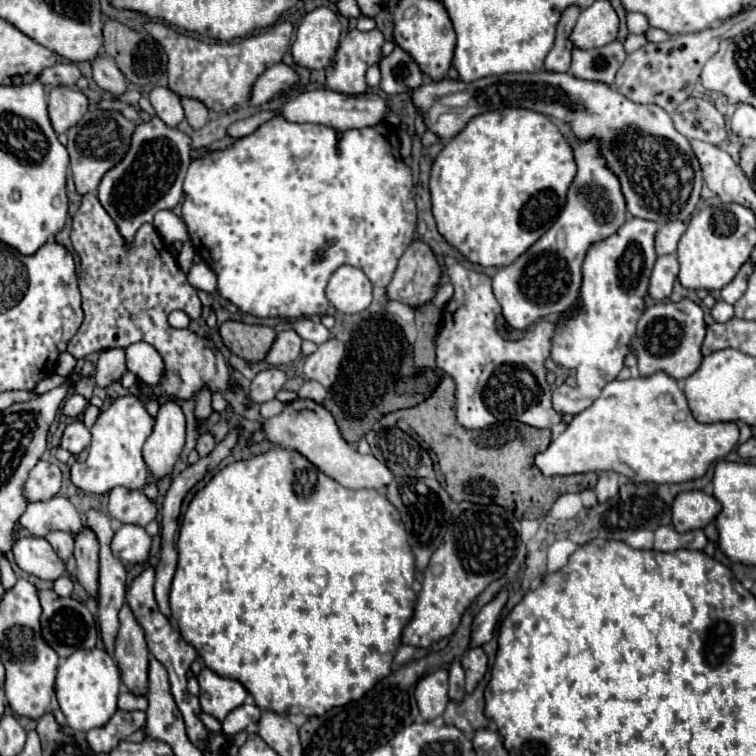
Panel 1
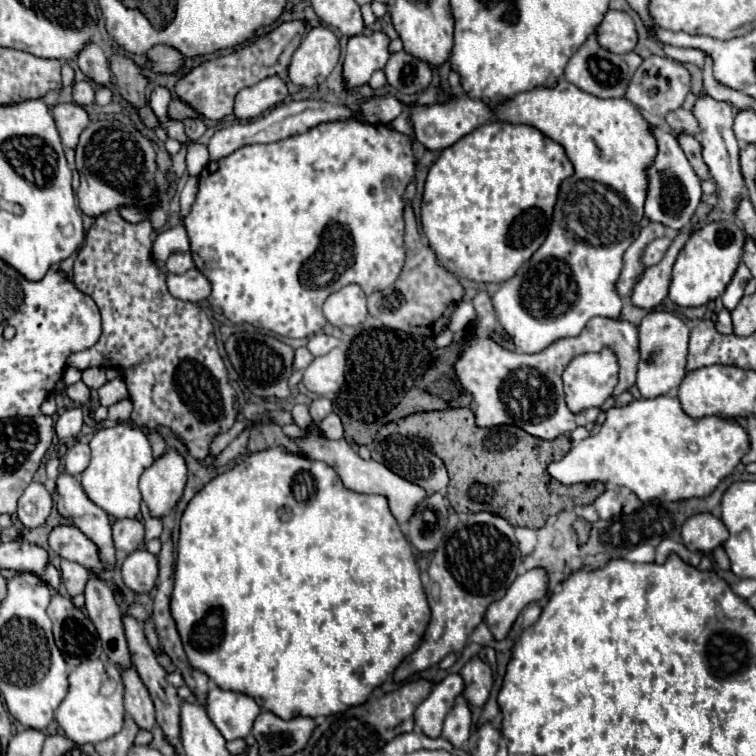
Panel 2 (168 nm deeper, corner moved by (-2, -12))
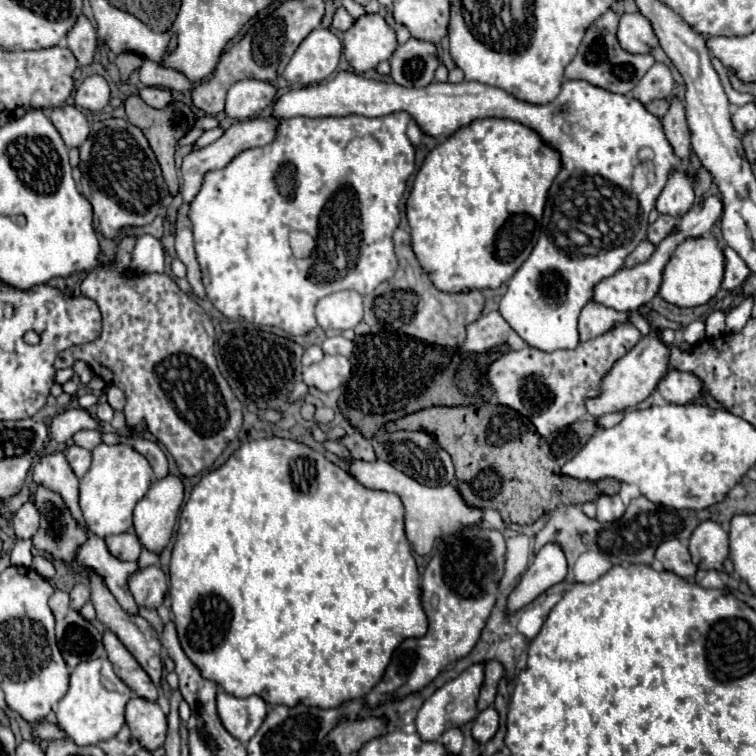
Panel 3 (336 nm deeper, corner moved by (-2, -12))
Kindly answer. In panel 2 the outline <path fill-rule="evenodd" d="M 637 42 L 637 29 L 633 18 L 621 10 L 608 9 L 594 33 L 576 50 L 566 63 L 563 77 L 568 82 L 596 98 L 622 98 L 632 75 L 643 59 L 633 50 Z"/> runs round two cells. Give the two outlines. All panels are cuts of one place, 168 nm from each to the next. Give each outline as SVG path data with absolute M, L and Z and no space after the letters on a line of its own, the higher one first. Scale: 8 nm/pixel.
M608 9L594 33L598 45L608 52L623 55L635 50L637 29L627 12Z
M593 33L568 60L563 77L574 86L577 86L577 88L580 88L580 90L587 94L592 94L596 98L622 98L633 73L640 67L642 62L643 59L634 51L622 55L604 50L598 45L595 33Z

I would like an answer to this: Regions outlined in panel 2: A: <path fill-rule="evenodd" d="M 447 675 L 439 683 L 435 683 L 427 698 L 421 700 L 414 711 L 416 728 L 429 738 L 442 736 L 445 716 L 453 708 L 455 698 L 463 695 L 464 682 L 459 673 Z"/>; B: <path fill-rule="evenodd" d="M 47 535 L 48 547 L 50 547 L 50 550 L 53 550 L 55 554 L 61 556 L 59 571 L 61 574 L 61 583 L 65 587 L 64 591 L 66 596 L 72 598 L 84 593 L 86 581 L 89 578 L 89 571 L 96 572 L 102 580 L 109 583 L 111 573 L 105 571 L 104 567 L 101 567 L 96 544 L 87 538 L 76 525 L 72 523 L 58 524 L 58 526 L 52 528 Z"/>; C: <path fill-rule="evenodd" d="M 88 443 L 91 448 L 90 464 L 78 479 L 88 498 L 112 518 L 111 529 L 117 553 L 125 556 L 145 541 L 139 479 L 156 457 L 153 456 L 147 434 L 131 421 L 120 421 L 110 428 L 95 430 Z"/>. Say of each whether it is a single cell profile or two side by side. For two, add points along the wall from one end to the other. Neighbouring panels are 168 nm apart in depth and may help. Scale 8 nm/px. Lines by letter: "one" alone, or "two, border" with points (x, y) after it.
A: one
B: two, border (61, 558), (76, 561), (82, 564), (88, 571)
C: two, border (140, 518), (138, 516), (121, 517), (112, 520)

